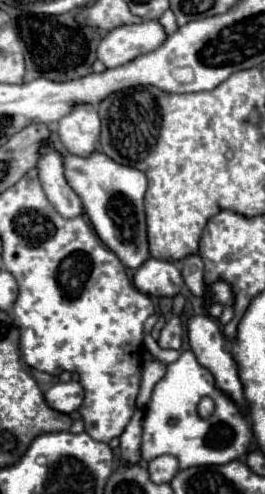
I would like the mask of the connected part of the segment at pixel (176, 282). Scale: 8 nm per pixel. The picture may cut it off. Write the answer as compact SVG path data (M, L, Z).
M149 258L139 270L135 270L133 282L141 292L151 294L155 298L163 298L163 296L173 298L181 294L185 288L179 266L155 258Z

